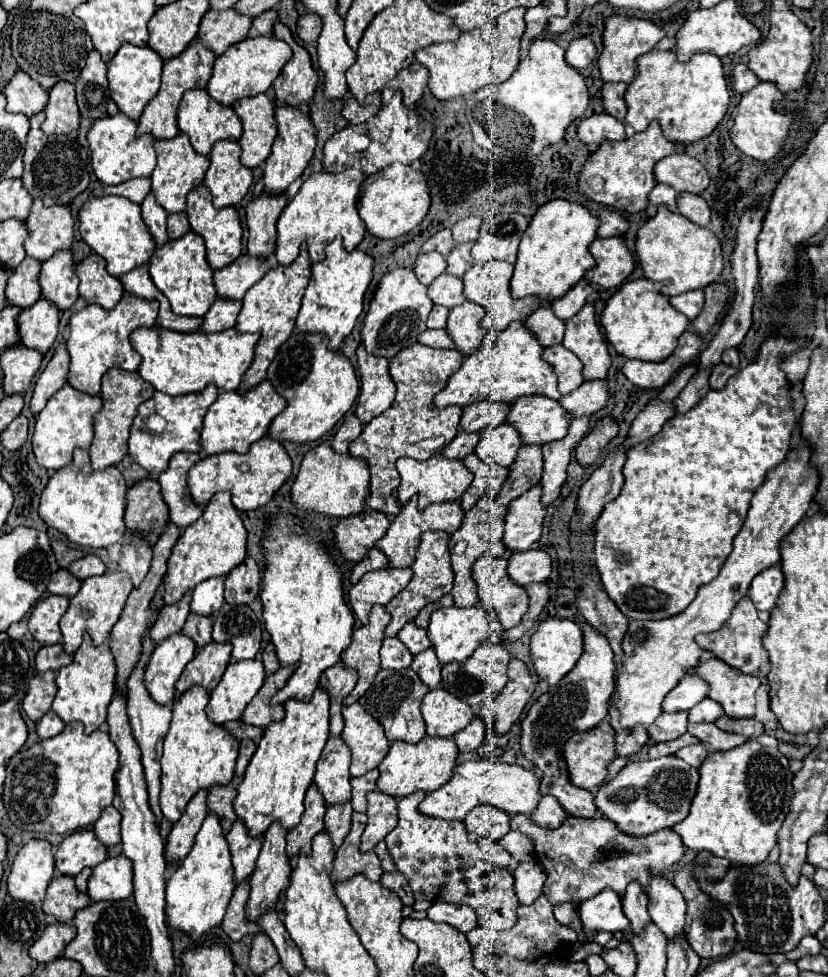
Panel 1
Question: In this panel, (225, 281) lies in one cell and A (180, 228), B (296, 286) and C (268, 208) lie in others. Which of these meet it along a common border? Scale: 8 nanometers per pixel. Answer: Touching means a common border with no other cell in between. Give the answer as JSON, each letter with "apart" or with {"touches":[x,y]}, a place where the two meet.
{"A":"apart","B":{"touches":[257,281]},"C":{"touches":[258,255]}}

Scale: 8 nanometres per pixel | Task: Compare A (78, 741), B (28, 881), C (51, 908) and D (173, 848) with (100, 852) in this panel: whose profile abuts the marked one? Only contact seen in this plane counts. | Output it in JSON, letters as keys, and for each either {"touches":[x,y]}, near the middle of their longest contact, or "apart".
{"A":{"touches":[94,835]},"B":{"touches":[54,861]},"C":{"touches":[66,875]},"D":"apart"}

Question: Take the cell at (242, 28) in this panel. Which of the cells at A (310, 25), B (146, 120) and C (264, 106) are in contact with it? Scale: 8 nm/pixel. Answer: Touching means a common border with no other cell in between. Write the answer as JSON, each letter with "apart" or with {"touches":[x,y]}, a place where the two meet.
{"A":"apart","B":{"touches":[206,46]},"C":"apart"}

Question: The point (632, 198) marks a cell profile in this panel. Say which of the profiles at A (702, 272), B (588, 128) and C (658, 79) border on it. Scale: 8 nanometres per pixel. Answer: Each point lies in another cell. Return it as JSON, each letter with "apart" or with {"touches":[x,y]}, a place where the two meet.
{"A":{"touches":[669,209]},"B":{"touches":[607,141]},"C":{"touches":[660,129]}}

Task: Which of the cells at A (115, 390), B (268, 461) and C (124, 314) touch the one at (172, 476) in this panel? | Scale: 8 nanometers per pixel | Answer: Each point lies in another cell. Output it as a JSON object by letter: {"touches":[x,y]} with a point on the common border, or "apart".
{"A":"apart","B":{"touches":[187,485]},"C":"apart"}

